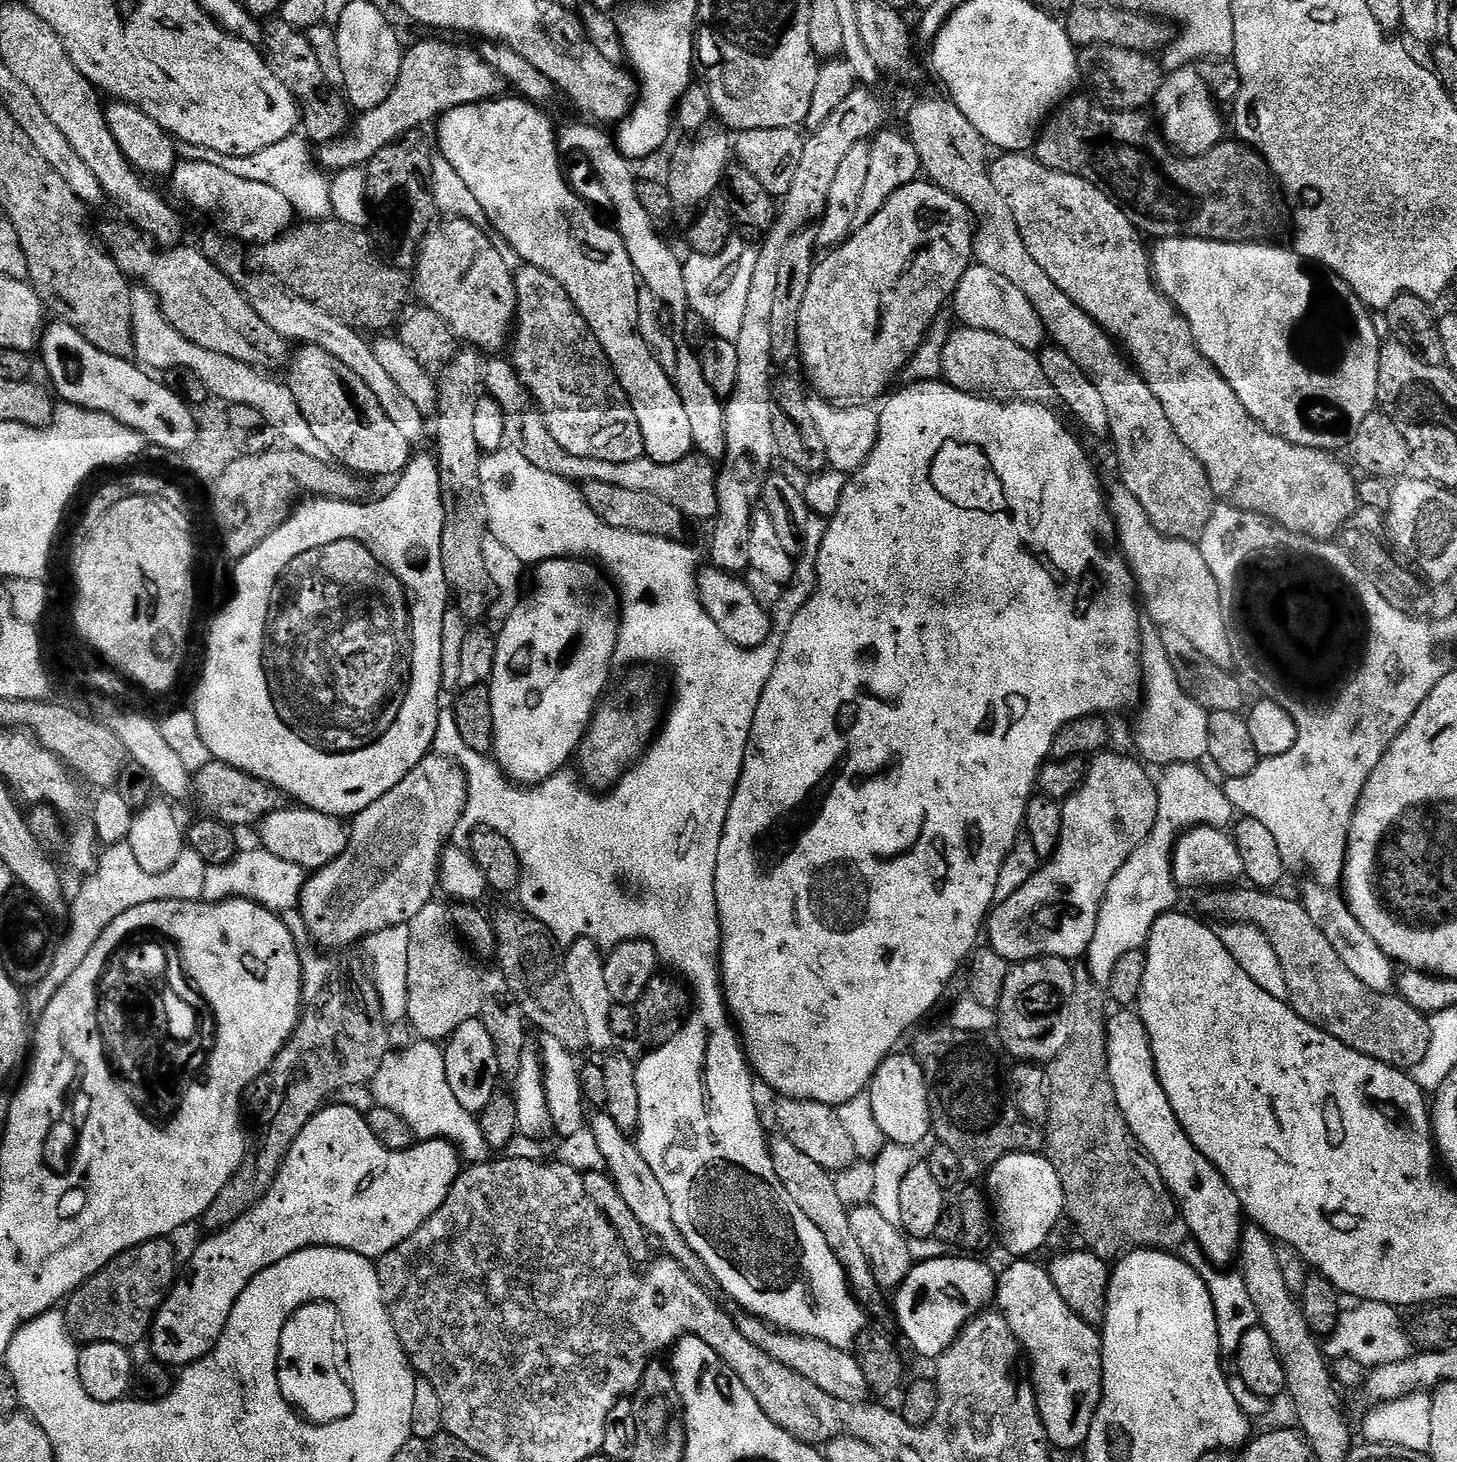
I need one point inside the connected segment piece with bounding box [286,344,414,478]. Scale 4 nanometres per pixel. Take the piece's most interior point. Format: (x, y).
(346, 417)

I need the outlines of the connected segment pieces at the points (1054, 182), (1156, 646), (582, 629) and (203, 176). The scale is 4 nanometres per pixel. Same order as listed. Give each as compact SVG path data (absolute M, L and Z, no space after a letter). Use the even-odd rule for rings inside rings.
M1000 154L997 157L990 164L992 181L998 194L1008 200L1022 238L1030 254L1034 254L1034 262L1050 274L1050 282L1054 282L1058 290L1065 292L1087 316L1094 318L1123 345L1150 390L1154 390L1162 402L1162 410L1166 410L1166 418L1170 418L1178 438L1182 438L1198 462L1202 462L1213 493L1225 504L1269 516L1303 535L1323 541L1335 537L1360 504L1358 480L1352 477L1353 469L1347 463L1344 465L1335 451L1308 449L1275 436L1242 406L1220 369L1200 352L1192 325L1184 313L1158 287L1149 249L1144 249L1145 237L1133 217L1099 183L1091 184L1088 181L1091 179L1083 175L1056 172L1032 154Z
M1148 622L1143 625L1142 631L1144 634L1144 697L1140 706L1142 714L1136 730L1136 746L1140 752L1138 753L1139 757L1147 765L1151 767L1172 765L1165 770L1164 777L1159 777L1158 780L1160 794L1158 818L1154 822L1150 834L1145 838L1143 844L1136 847L1134 854L1130 854L1130 858L1122 866L1122 870L1118 870L1118 874L1114 874L1100 907L1098 926L1094 930L1094 938L1088 947L1086 961L1088 960L1089 968L1087 971L1092 979L1101 986L1107 986L1110 982L1114 968L1118 966L1118 958L1122 958L1122 954L1130 954L1130 950L1144 948L1157 918L1177 907L1178 885L1172 873L1172 850L1176 847L1176 841L1189 828L1224 828L1228 826L1228 823L1230 823L1229 825L1233 823L1232 816L1234 817L1230 798L1226 798L1224 789L1219 783L1215 784L1196 764L1178 764L1180 762L1194 762L1208 756L1210 714L1184 690L1176 672L1175 663L1172 663L1167 650L1163 648L1163 640L1160 637L1161 629Z
M565 558L563 560L546 560L542 564L535 565L536 585L532 588L532 597L528 605L519 612L513 611L507 617L504 629L496 636L496 657L494 658L494 670L490 687L492 689L492 709L494 710L494 734L496 735L496 746L494 749L495 759L501 768L515 783L521 786L535 786L543 784L544 781L557 775L560 767L568 759L577 755L580 741L591 724L593 715L605 695L604 687L608 684L608 671L614 665L616 654L616 643L620 637L620 626L622 623L622 605L620 597L613 585L606 579L605 573L595 563L584 558Z
M207 158L181 159L170 173L171 180L173 190L186 203L193 204L198 211L205 212L208 216L213 216L221 224L219 227L233 237L245 236L248 240L256 240L257 245L269 244L293 227L292 204L279 190L262 182L238 178L238 174L230 174L230 170L211 164Z

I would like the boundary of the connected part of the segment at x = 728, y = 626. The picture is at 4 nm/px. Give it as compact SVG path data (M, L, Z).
M704 566L699 569L696 578L696 591L702 606L718 622L722 634L743 648L758 649L773 639L774 616L765 605L754 598L751 588L739 575L732 575L720 568Z

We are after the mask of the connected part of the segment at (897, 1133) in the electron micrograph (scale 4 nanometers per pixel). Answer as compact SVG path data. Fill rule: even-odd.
M915 1055L888 1056L866 1089L873 1106L874 1118L888 1142L915 1149L933 1131L930 1080Z

